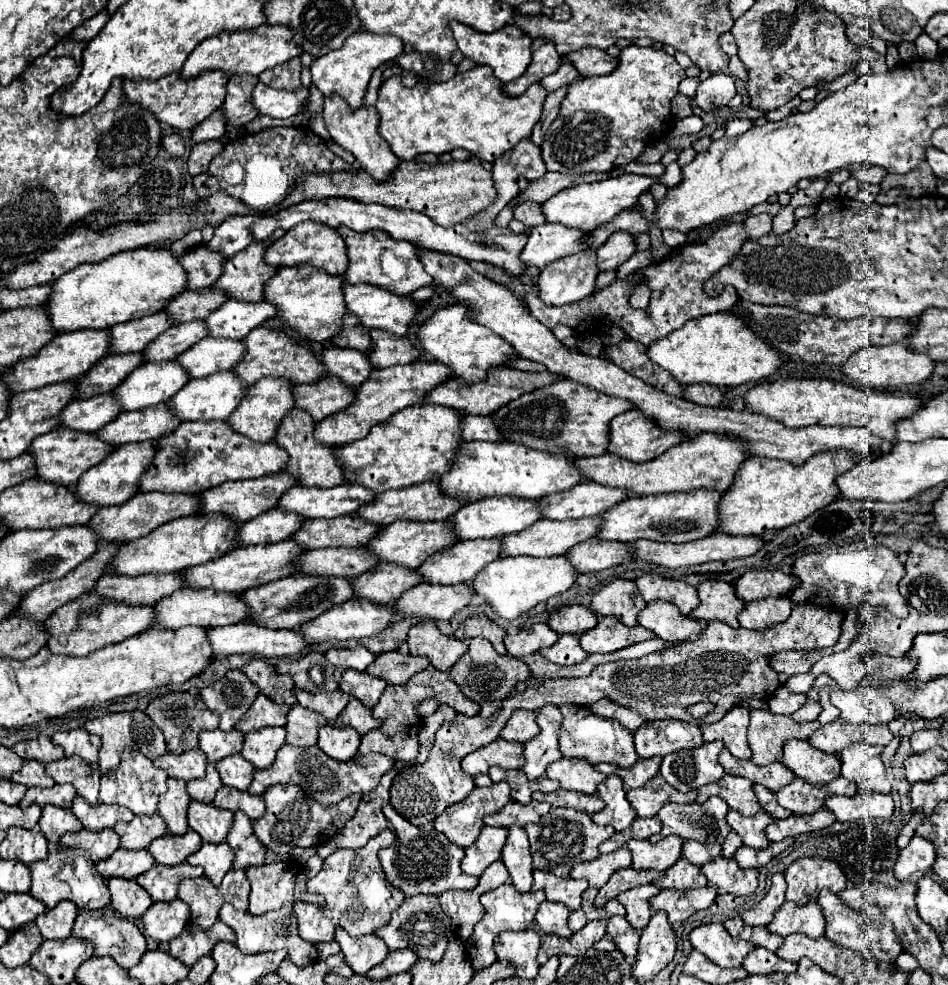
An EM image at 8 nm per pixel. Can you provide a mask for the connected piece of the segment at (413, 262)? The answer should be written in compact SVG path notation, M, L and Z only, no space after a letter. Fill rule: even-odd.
M338 226L336 230L344 238L346 250L348 250L348 268L344 272L344 280L348 284L370 284L370 286L378 286L382 290L388 290L392 294L406 296L406 294L434 282L432 276L426 274L424 266L420 268L422 272L414 268L414 266L420 266L420 262L416 258L416 246L414 244L408 244L406 240L404 242L394 240L384 230L356 232L356 230L350 230L346 226Z

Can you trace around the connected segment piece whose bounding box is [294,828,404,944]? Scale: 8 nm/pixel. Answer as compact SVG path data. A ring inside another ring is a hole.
M386 828L378 836L370 838L366 846L356 850L340 848L324 860L322 870L308 880L306 890L322 894L326 898L326 906L310 906L304 902L294 904L294 912L298 918L298 932L304 940L312 944L334 940L334 932L338 926L348 930L350 936L364 936L388 924L392 910L396 910L404 902L404 894L400 888L392 886L386 880L386 874L378 860L378 850L392 846L394 840L396 840L394 832Z

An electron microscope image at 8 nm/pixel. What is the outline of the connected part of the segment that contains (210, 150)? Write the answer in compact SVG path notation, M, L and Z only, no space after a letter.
M208 140L208 142L200 142L194 144L190 150L190 158L188 158L188 172L192 176L198 176L200 172L208 170L210 160L224 148L222 140Z

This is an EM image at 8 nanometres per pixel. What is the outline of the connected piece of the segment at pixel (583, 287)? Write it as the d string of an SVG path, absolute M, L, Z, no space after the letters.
M582 250L548 264L538 276L538 296L548 306L580 302L594 292L596 252Z

